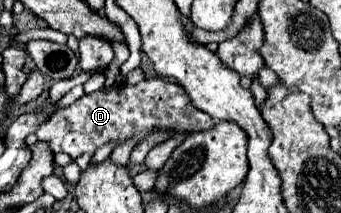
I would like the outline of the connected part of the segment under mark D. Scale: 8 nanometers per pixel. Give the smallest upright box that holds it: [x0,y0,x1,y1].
[37,78,211,158]

